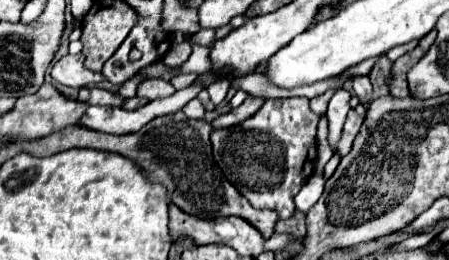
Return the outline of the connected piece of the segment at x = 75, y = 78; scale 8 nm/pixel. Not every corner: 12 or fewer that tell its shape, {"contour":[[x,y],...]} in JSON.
{"contour":[[65,55],[51,77],[67,87],[103,83],[101,73],[89,71],[85,55]]}

